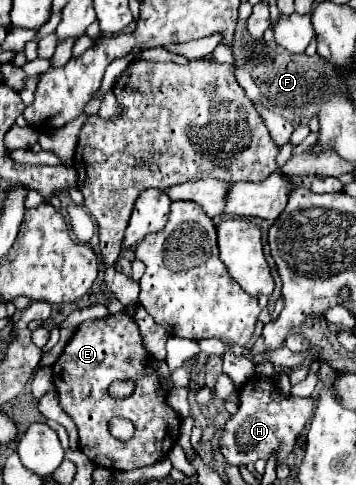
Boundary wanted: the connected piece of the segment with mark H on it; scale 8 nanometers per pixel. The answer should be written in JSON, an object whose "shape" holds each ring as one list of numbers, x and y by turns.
{"shape":[[252,376,246,382,246,388,240,390,238,412,226,422,222,430,220,450,230,466,250,466,260,458,266,460,272,450,278,450,278,460,284,462,312,412,314,398,284,396,274,390,274,380]]}

